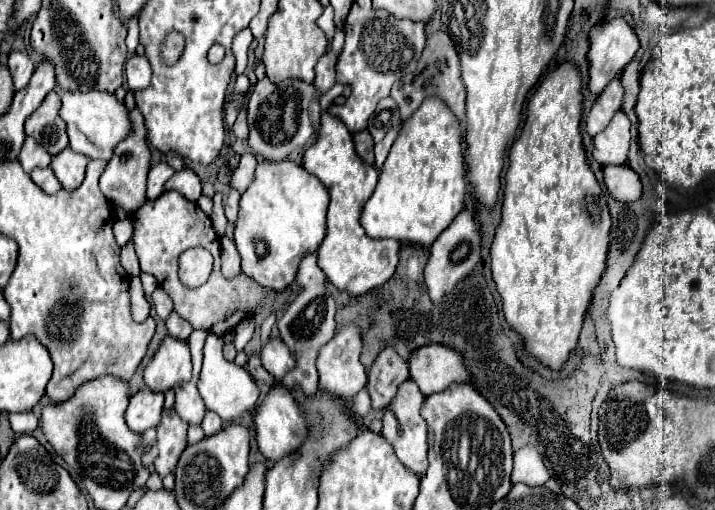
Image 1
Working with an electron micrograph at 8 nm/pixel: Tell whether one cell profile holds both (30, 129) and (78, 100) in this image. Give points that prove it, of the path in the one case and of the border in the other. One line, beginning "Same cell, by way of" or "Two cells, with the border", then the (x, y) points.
Two cells, with the border (59, 90), (59, 95), (62, 100), (62, 104), (59, 110), (59, 116), (64, 120), (64, 123), (66, 124), (66, 131), (69, 137), (69, 147)

